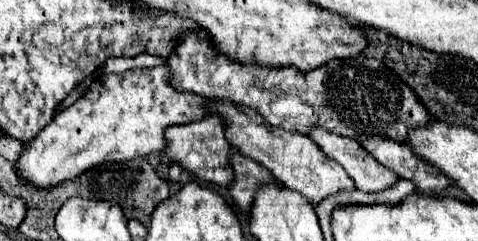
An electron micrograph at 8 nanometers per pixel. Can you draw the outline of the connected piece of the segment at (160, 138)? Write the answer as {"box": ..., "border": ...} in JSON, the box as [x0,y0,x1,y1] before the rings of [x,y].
{"box":[16,68,208,188],"border":[[[132,68],[122,74],[102,74],[98,76],[92,86],[86,90],[84,96],[80,96],[72,106],[64,108],[54,120],[36,134],[36,138],[30,140],[24,154],[18,158],[16,168],[24,180],[40,186],[50,188],[52,184],[76,178],[84,170],[98,166],[102,162],[126,162],[136,156],[150,156],[158,154],[166,148],[164,132],[168,126],[174,124],[190,124],[194,120],[200,120],[208,114],[206,100],[192,92],[178,92],[168,84],[168,68]]]}

